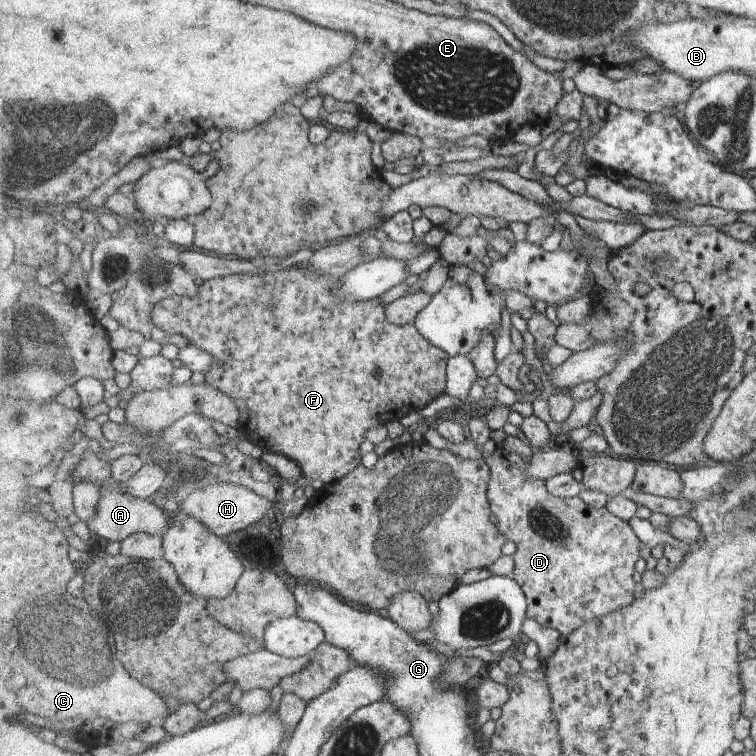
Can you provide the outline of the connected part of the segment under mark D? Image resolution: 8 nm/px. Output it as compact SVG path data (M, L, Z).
M498 445L496 450L485 459L492 473L492 479L488 486L488 499L489 502L492 503L492 513L497 518L498 528L508 540L512 541L517 546L517 550L513 555L514 561L516 562L513 577L521 585L521 588L524 588L528 596L529 617L538 620L542 625L560 630L563 638L566 638L572 632L575 632L582 624L590 620L595 620L596 618L601 618L620 608L625 608L633 604L634 600L637 600L637 582L640 580L640 576L637 573L637 560L639 560L639 556L641 556L641 554L639 554L639 552L641 552L641 540L639 540L639 536L637 536L637 533L633 530L632 525L628 521L615 516L606 506L598 509L588 505L580 496L573 498L556 497L553 493L549 492L546 480L539 480L537 477L528 473L527 459L514 451L506 451L501 445Z

